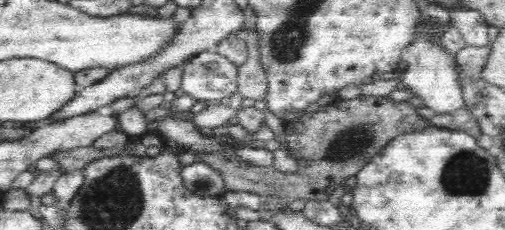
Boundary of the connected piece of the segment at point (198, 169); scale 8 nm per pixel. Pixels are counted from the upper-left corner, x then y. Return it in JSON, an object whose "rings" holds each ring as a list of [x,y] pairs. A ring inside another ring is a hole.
{"rings":[[[201,161],[184,166],[181,179],[187,190],[202,198],[221,197],[227,191],[223,177]]]}

